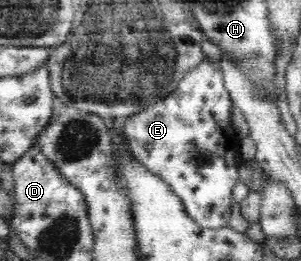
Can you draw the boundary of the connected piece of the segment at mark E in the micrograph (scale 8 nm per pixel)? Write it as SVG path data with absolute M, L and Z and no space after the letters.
M206 59L182 77L178 88L168 97L152 104L145 112L120 120L125 127L126 140L135 160L172 187L172 191L184 203L188 216L204 228L229 226L232 190L241 180L239 169L246 162L238 151L239 144L231 124L232 106L230 93L224 86L221 65Z

